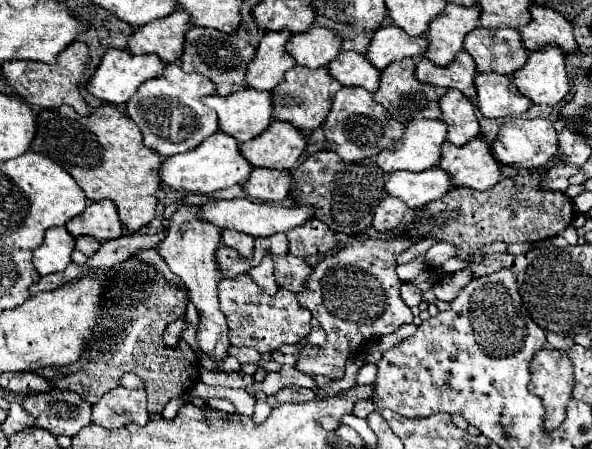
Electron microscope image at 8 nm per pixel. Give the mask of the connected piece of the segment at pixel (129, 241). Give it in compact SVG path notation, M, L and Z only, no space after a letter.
M132 233L132 235L122 235L118 239L104 241L102 247L98 249L98 253L86 263L86 271L108 269L108 267L120 265L122 261L126 261L132 255L136 255L138 251L156 247L162 239L164 239L164 233L156 233L156 235Z

